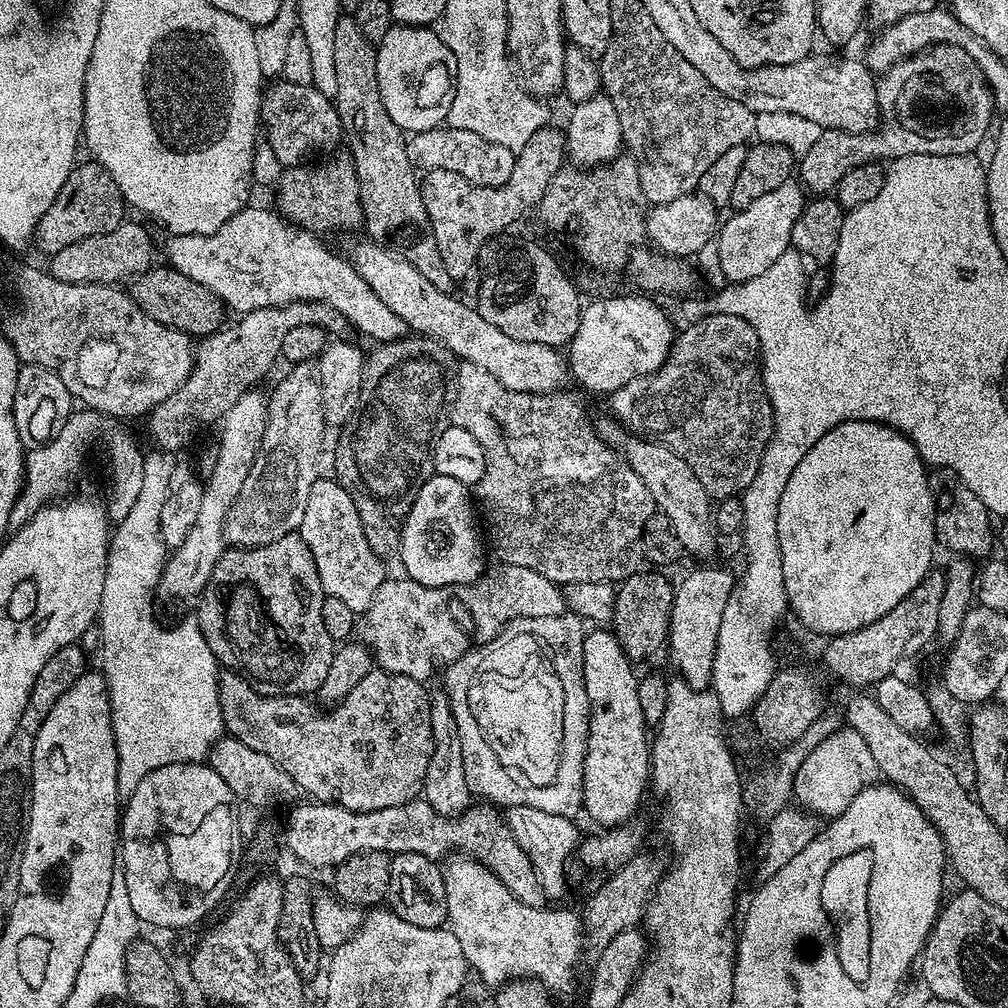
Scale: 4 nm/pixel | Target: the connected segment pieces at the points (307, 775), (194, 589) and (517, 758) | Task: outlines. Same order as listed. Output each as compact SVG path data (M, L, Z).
M376 666L373 667L370 674L366 674L366 678L362 678L362 682L358 682L358 686L354 686L354 690L350 690L346 694L346 698L342 698L335 706L324 710L328 712L319 712L311 704L311 699L302 696L267 696L259 692L252 681L245 680L239 671L224 670L220 673L218 696L220 698L220 705L222 706L224 732L235 738L238 742L250 746L250 750L258 750L258 754L266 754L266 758L273 760L280 767L280 770L291 778L293 785L297 789L301 788L302 791L309 792L312 795L309 797L316 802L337 804L346 810L354 810L355 812L369 812L370 810L380 810L382 808L389 808L390 806L405 804L417 799L423 793L426 770L430 766L430 754L434 754L434 730L430 726L432 696L424 688L427 687L419 680L394 672L385 672L383 668Z
M253 390L242 394L234 406L223 418L220 428L220 444L215 447L217 462L211 473L206 476L202 507L198 509L198 519L190 526L190 534L186 534L182 546L171 549L164 562L160 575L160 588L180 600L199 597L204 587L210 582L210 574L214 574L214 566L218 566L218 558L226 550L224 539L224 523L232 503L242 494L242 486L254 466L254 458L258 454L258 446L262 442L262 434L268 421L268 396Z
M551 667L545 672L488 672L482 678L473 676L467 688L470 710L474 710L474 718L478 718L478 726L495 753L508 764L520 767L530 783L552 783L565 737L562 682L558 682Z

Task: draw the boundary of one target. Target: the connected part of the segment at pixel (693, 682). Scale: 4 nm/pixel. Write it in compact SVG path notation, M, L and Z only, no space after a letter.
M702 568L692 571L675 587L668 651L670 650L670 658L679 671L677 673L691 688L707 689L711 683L713 656L716 653L722 614L733 597L735 586L736 582L730 571L722 568Z

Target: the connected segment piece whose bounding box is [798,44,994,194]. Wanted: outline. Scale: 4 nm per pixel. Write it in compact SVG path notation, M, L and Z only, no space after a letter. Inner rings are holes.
M934 44L915 56L899 60L883 75L876 80L880 107L878 130L843 132L823 129L814 146L799 157L798 180L809 193L831 193L837 182L854 170L854 166L891 162L914 154L967 156L977 151L976 147L983 142L988 127L989 132L993 127L992 88L967 47Z

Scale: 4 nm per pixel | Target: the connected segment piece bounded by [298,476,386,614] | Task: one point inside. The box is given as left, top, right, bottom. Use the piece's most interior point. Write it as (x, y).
(349, 570)

